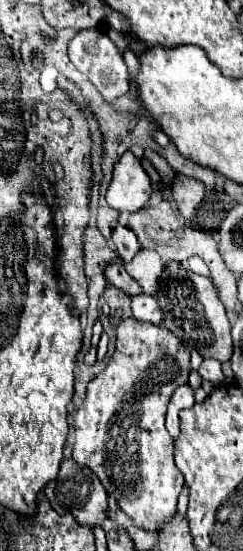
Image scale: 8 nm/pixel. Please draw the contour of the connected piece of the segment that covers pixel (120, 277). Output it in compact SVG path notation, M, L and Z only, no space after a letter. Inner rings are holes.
M114 263L106 267L106 279L110 285L120 287L126 295L140 295L142 287L128 275L128 271L124 269L122 263Z

